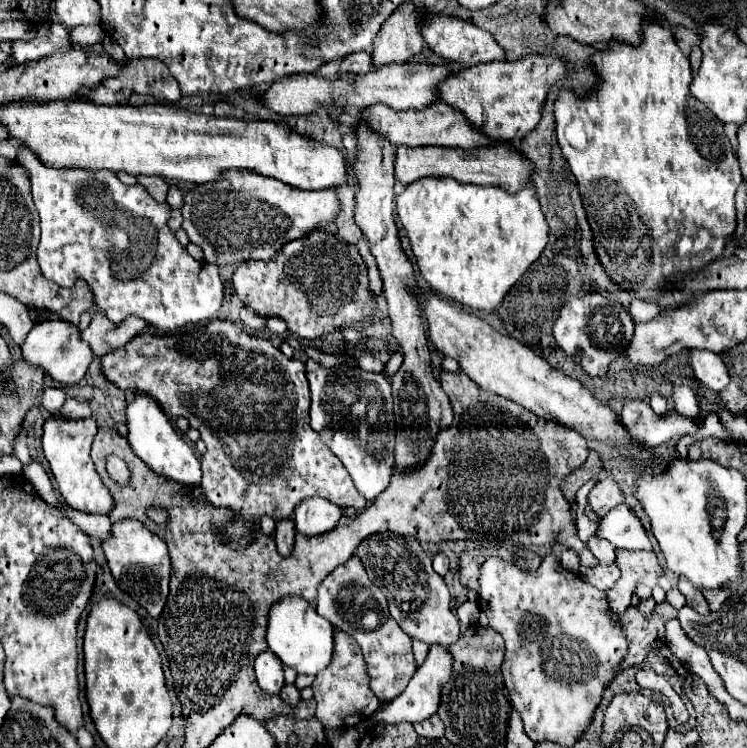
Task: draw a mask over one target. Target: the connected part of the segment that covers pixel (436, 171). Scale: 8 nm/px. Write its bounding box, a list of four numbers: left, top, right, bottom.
[395,144,533,192]

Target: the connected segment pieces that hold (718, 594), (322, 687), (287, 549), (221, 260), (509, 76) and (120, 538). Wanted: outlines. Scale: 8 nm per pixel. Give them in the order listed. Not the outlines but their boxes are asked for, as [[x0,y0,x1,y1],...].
[[705,588,731,612],[311,628,379,728],[273,518,295,556],[183,170,341,266],[439,54,567,140],[103,518,171,618]]

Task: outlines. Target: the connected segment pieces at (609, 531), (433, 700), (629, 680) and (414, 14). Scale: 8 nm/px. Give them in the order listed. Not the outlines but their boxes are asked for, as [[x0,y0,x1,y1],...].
[[597,504,653,550],[373,646,453,726],[601,670,639,706],[373,2,425,68]]

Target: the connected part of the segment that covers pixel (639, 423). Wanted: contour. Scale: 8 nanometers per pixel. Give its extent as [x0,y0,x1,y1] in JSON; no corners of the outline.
[621,400,703,448]

